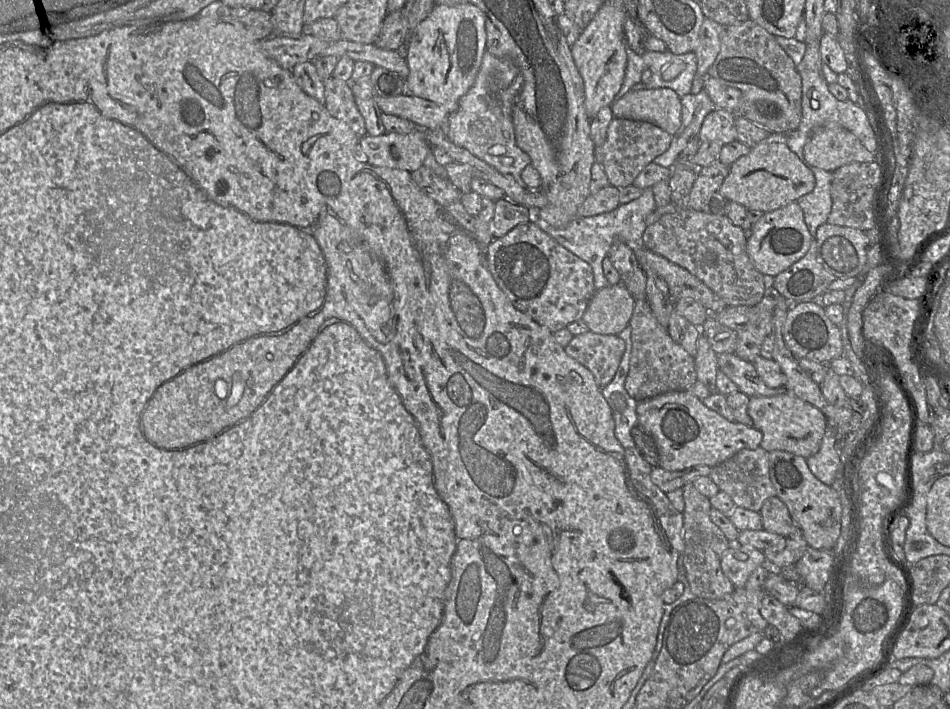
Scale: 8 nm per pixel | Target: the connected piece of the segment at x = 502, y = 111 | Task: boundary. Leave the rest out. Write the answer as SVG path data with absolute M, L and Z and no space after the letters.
M486 50L474 84L459 100L457 110L449 114L445 133L456 146L469 151L500 173L511 175L526 188L521 173L531 164L531 158L517 146L512 121L513 105L522 85L523 77L514 63L497 58Z

